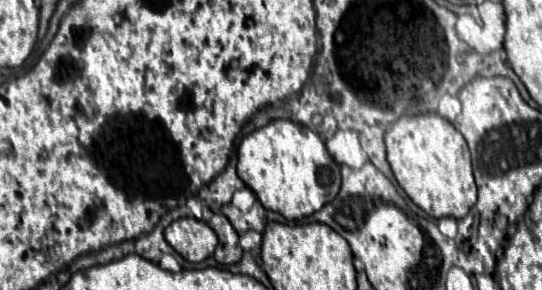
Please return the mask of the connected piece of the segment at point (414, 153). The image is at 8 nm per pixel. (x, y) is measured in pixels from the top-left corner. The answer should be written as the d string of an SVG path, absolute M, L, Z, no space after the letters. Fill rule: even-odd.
M436 112L402 116L386 132L386 152L392 172L408 198L432 218L464 218L476 202L472 162L462 134Z

